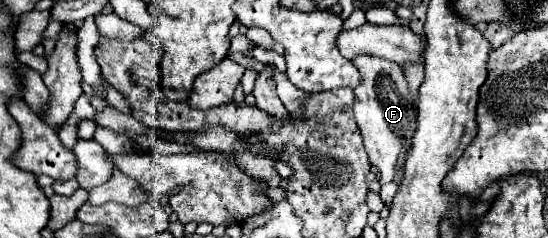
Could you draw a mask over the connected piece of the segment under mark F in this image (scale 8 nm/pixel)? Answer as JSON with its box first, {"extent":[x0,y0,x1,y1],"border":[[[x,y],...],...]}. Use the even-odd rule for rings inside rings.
{"extent":[352,55,416,185],"border":[[[358,55],[352,63],[362,75],[362,83],[354,89],[354,117],[362,133],[368,159],[380,171],[380,183],[384,185],[394,181],[396,173],[404,167],[406,153],[412,147],[412,135],[416,133],[414,101],[408,93],[408,83],[400,65],[372,55]]]}

